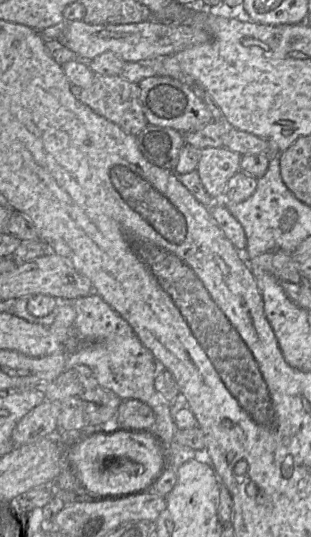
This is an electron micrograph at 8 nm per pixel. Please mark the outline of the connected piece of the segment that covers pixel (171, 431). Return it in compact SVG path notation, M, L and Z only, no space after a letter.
M95 292L74 300L73 307L76 312L74 326L80 335L80 348L67 355L66 369L86 365L103 388L112 391L122 400L137 399L149 405L155 414L155 426L151 432L168 444L173 468L178 468L190 459L203 457L203 453L173 441L178 429L173 421L175 408L155 390L157 360L143 345L130 324Z

